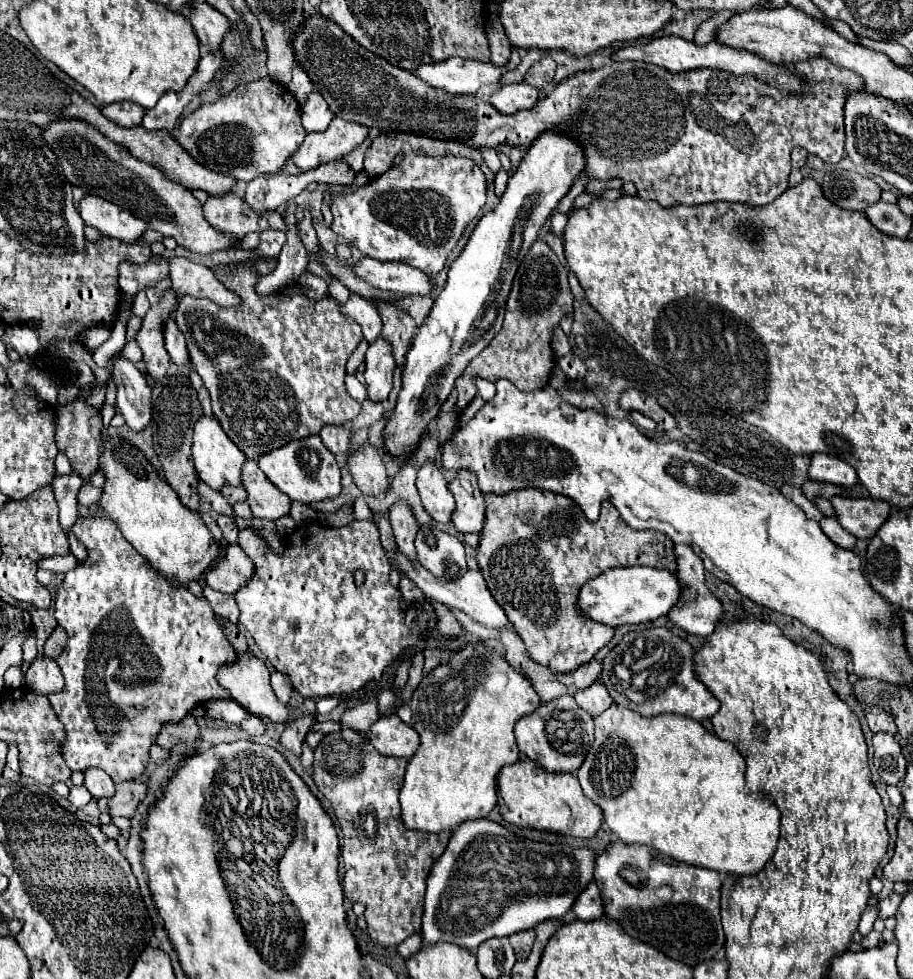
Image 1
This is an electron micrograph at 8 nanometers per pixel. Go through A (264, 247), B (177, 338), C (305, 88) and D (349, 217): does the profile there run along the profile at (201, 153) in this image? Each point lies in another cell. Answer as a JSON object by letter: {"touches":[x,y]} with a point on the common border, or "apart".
{"A":"apart","B":"apart","C":{"touches":[294,95]},"D":"apart"}

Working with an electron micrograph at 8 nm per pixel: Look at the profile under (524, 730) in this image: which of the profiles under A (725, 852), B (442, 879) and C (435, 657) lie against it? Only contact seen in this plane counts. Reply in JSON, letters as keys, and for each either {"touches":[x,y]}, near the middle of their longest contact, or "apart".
{"A":{"touches":[591,745]},"B":"apart","C":"apart"}

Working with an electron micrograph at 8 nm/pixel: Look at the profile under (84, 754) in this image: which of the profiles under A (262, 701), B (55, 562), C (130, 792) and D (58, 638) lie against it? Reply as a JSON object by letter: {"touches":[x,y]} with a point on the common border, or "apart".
{"A":{"touches":[219,681]},"B":{"touches":[73,569]},"C":{"touches":[125,780]},"D":{"touches":[66,640]}}

